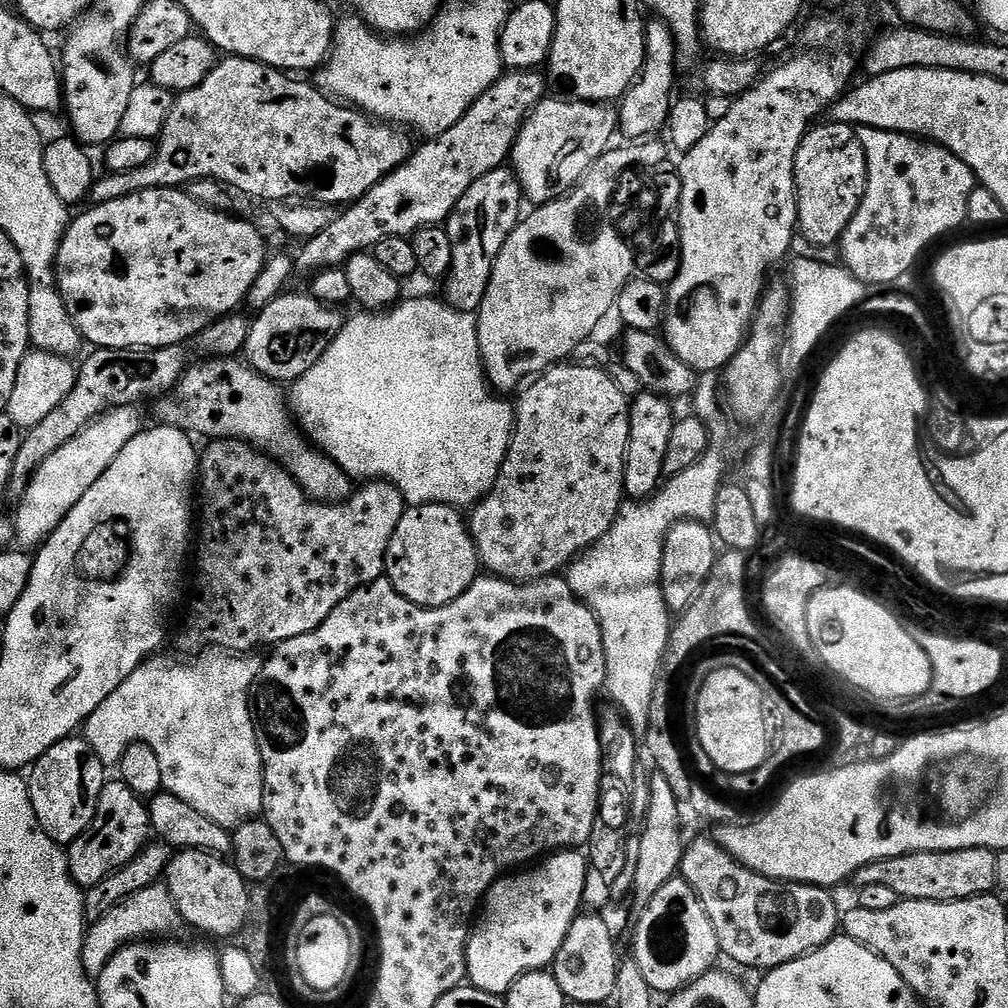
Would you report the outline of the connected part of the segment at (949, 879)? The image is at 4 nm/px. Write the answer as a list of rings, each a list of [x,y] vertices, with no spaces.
[[[967,848],[953,852],[915,852],[889,860],[879,860],[859,868],[854,877],[857,889],[866,886],[886,886],[894,890],[901,900],[965,900],[971,896],[986,896],[996,888],[994,882],[994,862],[996,852],[990,848]]]

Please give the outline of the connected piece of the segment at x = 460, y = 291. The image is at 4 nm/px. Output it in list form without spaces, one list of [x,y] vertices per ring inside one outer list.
[[[508,166],[490,170],[490,174],[482,174],[482,178],[478,178],[459,199],[458,206],[444,224],[450,234],[454,253],[451,268],[442,286],[442,298],[452,308],[460,312],[479,311],[489,285],[490,274],[493,272],[493,262],[497,260],[506,238],[522,219],[522,202],[524,203],[524,195],[520,181]]]

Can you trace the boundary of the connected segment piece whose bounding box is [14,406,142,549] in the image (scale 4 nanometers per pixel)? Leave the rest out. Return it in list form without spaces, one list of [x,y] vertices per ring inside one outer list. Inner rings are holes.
[[[136,406],[109,408],[104,415],[89,424],[88,431],[79,432],[73,440],[66,442],[57,452],[50,454],[46,462],[40,464],[40,469],[28,483],[28,489],[15,505],[17,508],[14,540],[17,545],[25,544],[26,547],[35,549],[52,535],[52,531],[62,522],[62,518],[66,518],[66,514],[74,510],[78,498],[82,498],[82,494],[86,494],[86,490],[90,490],[90,486],[94,486],[94,482],[102,478],[110,462],[114,462],[114,458],[122,454],[122,446],[126,446],[130,438],[141,432],[140,411],[141,409]],[[87,460],[88,465],[81,472],[76,472],[80,464],[86,463]]]

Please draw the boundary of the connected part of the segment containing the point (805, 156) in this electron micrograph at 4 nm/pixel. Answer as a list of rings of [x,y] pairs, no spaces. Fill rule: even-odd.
[[[824,123],[809,128],[798,146],[794,162],[798,232],[820,248],[839,245],[846,226],[850,226],[862,202],[868,177],[859,131],[850,124]]]

